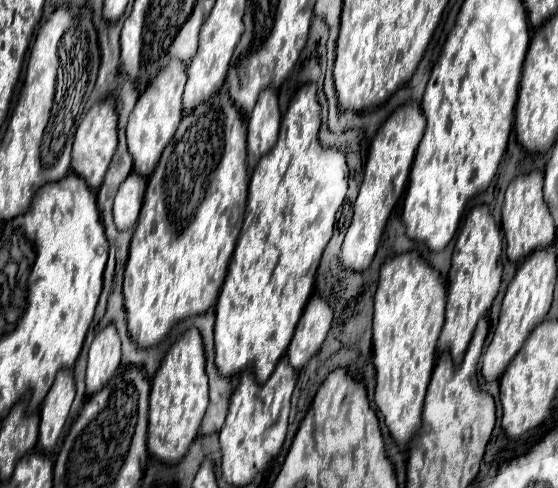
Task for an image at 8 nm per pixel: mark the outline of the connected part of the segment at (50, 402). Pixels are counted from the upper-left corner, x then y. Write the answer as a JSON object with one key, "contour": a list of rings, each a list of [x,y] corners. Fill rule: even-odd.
{"contour":[[[60,370],[46,400],[44,400],[44,404],[42,404],[40,438],[38,438],[40,450],[50,452],[56,446],[60,432],[66,424],[74,394],[76,394],[76,386],[74,386],[72,370]]]}

